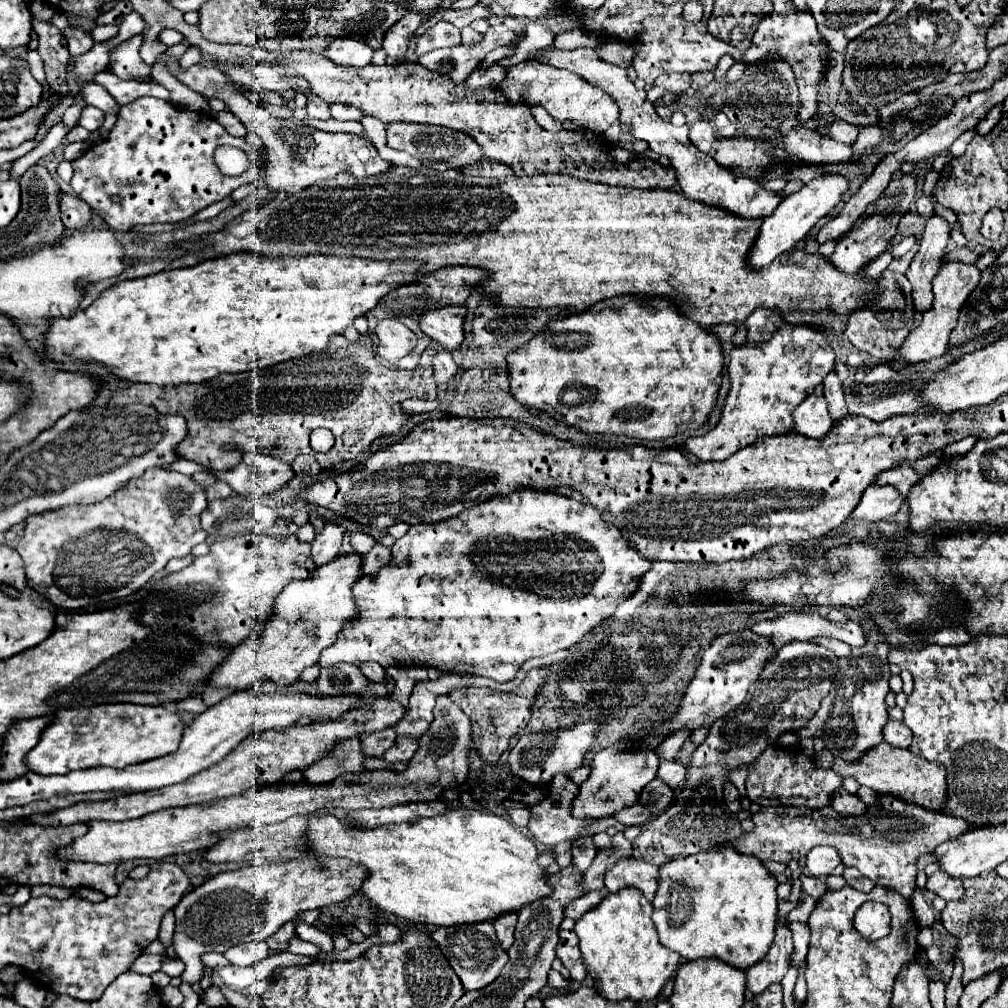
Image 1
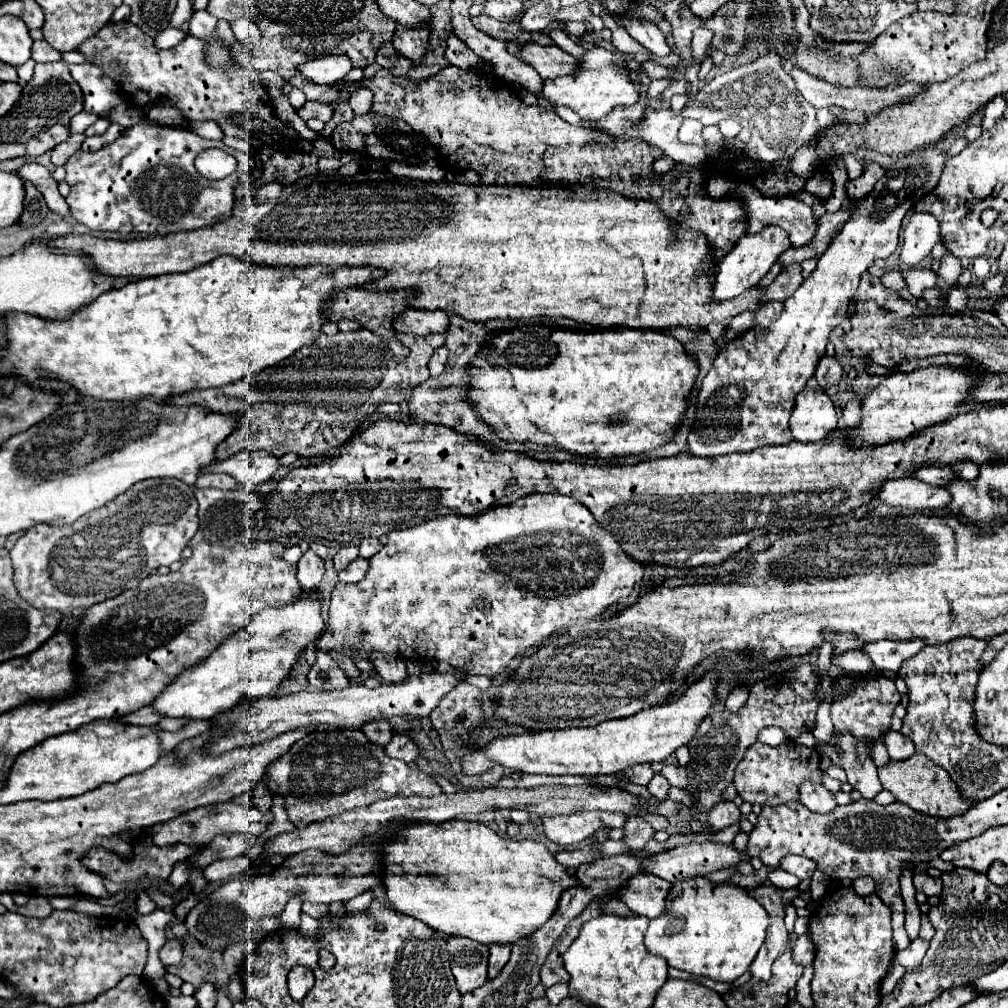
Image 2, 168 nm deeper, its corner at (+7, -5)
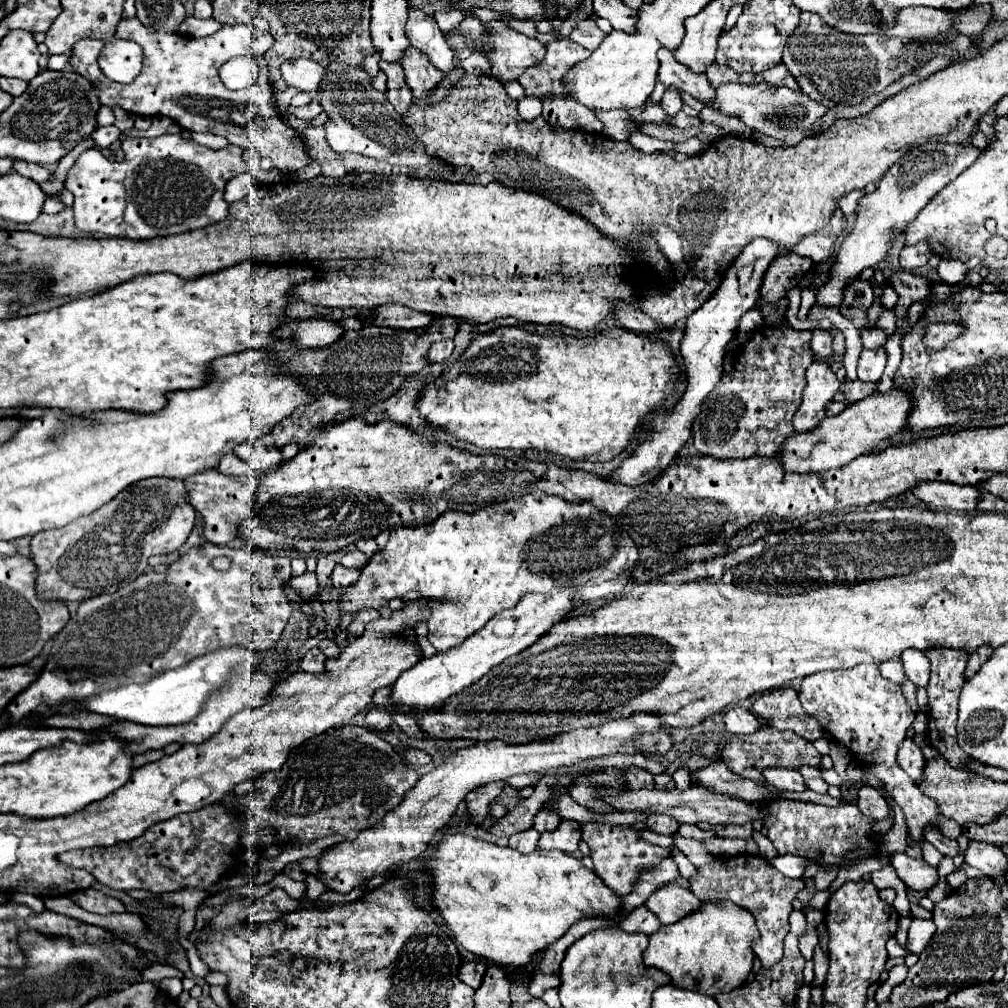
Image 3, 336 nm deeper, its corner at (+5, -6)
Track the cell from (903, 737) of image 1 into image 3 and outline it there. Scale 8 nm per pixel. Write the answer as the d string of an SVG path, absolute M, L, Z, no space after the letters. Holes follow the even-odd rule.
M906 738L906 740L900 744L900 750L898 750L896 760L898 760L900 768L902 768L914 782L920 782L926 760L924 760L924 754L922 754L922 748L920 748L912 738Z

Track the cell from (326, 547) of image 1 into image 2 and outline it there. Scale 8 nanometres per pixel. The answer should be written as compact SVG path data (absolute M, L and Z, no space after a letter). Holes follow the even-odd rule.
M314 551L304 553L302 559L298 561L298 573L296 573L296 579L302 587L302 591L316 589L322 575L324 575L324 561Z

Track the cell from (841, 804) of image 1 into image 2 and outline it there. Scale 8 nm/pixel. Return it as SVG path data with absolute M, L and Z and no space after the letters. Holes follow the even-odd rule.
M806 781L806 785L802 785L802 789L798 789L798 793L800 793L800 803L806 805L814 813L830 813L836 807L832 793L828 789L824 789L822 785L814 785L814 783Z

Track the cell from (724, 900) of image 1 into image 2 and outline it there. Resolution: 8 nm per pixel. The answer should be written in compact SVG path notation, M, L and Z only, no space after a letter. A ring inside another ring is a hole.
M704 877L673 884L662 919L652 919L644 945L652 955L662 955L668 967L708 977L714 981L736 981L754 961L770 917L766 909L746 891L730 883L714 885Z

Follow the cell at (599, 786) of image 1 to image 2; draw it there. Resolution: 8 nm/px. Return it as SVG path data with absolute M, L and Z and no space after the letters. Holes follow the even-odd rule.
M584 811L578 815L566 815L566 817L554 817L544 819L544 833L546 837L562 847L578 845L600 827L623 828L626 817L622 813L604 813L604 811Z

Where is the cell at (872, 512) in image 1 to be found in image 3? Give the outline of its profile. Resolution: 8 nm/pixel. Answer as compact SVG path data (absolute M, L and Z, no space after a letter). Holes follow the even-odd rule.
M918 482L910 488L914 498L928 508L940 510L974 510L980 492L974 486L960 486L954 482Z

